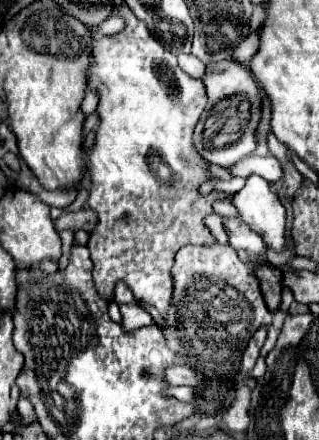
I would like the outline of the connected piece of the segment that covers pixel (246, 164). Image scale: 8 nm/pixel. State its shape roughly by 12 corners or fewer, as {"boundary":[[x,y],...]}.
{"boundary":[[249,155],[231,167],[233,175],[261,175],[283,181],[281,163],[273,157]]}

